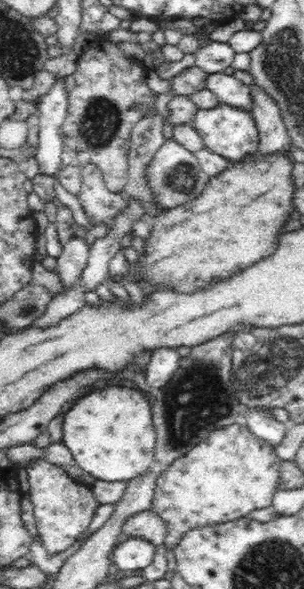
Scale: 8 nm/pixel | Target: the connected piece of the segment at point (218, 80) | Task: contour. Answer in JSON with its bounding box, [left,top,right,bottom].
[205,72,251,112]

